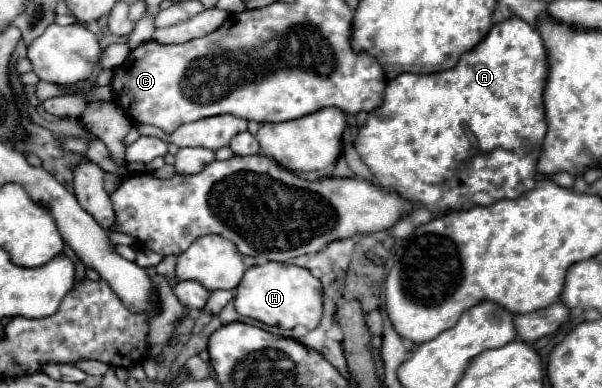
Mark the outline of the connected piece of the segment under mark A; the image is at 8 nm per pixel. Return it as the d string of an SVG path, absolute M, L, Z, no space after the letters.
M508 18L494 24L486 40L466 52L456 68L434 74L400 74L384 90L384 106L368 114L366 124L356 136L356 150L372 170L378 184L396 190L428 210L468 210L470 182L472 206L494 204L496 200L516 198L534 188L536 162L546 136L542 94L548 80L548 56L542 36L522 18Z

